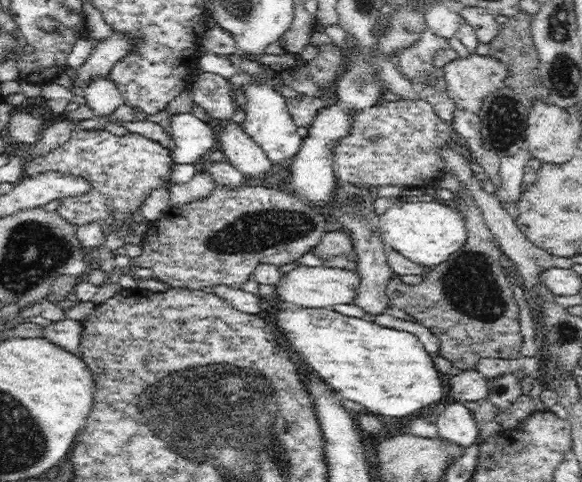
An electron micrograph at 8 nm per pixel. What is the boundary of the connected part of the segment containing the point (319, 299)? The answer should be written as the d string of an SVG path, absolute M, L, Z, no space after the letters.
M297 266L280 277L275 291L282 301L289 301L302 308L324 308L340 303L353 303L358 295L360 276L356 270L333 268L332 266Z

